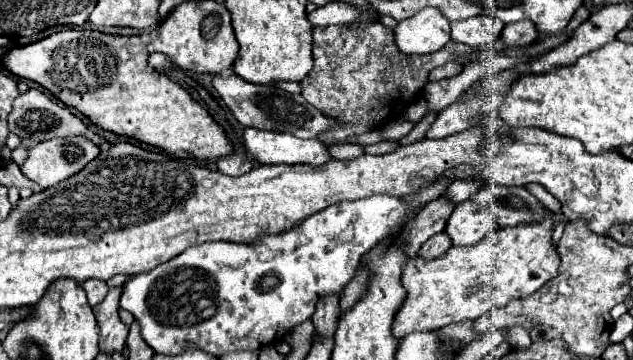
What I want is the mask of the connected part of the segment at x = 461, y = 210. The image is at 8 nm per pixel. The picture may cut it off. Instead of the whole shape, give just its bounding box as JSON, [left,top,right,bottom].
[445,200,499,246]

